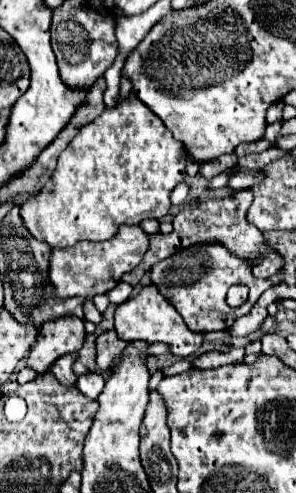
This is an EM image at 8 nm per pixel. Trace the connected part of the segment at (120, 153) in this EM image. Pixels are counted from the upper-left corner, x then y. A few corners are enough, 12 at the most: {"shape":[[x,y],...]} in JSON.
{"shape":[[134,94],[20,206],[68,248],[168,214],[184,144]]}

